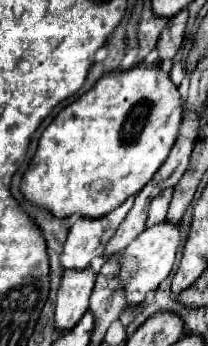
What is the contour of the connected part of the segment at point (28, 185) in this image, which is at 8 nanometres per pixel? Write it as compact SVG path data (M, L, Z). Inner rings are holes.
M159 62L151 66L137 64L125 72L105 74L89 92L63 108L47 126L35 156L23 174L21 194L35 208L43 208L55 218L69 218L73 214L89 220L103 218L153 178L175 144L181 118L181 94L173 86L169 72L165 72Z

